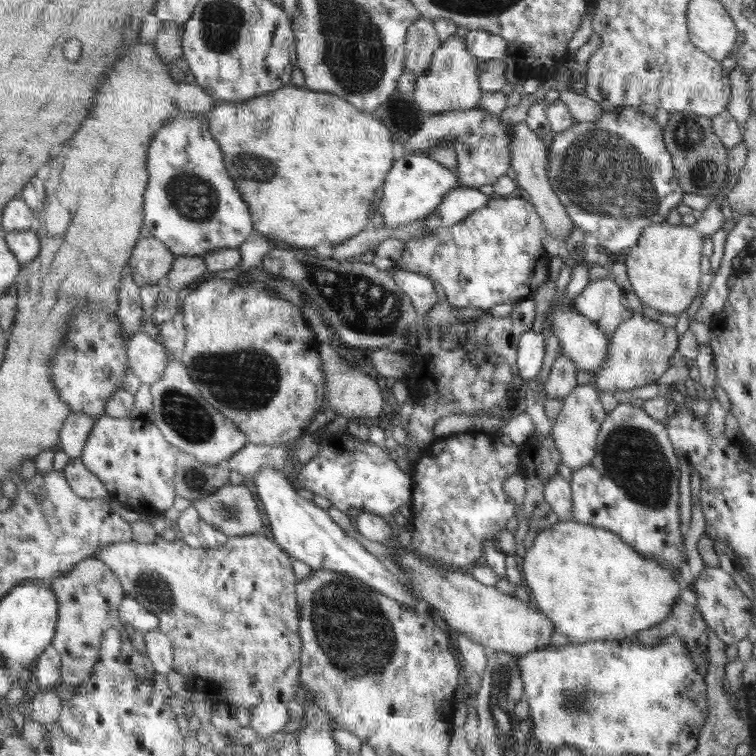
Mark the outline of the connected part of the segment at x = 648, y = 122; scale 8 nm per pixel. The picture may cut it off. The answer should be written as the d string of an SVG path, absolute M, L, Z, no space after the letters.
M627 106L618 110L605 112L598 120L594 120L594 122L579 122L564 132L553 134L548 162L548 178L550 184L553 186L553 191L558 195L560 202L566 207L568 216L572 219L575 226L583 230L583 232L590 233L596 237L599 244L609 254L620 253L627 251L630 247L637 246L638 239L641 238L645 228L666 221L666 216L668 216L670 208L678 206L678 202L682 198L682 190L680 190L680 182L677 180L672 154L666 152L666 146L664 146L665 138L662 138L662 127L656 122L654 117L645 115L641 107Z

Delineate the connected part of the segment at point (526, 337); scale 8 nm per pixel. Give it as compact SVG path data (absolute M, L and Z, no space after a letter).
M530 329L522 333L519 339L516 365L518 375L526 382L534 379L540 372L542 358L544 358L544 340L542 340L544 333Z

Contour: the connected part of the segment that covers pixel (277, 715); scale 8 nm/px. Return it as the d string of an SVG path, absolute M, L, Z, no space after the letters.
M260 703L250 711L250 717L250 728L260 738L267 739L282 732L290 720L288 708L283 703Z

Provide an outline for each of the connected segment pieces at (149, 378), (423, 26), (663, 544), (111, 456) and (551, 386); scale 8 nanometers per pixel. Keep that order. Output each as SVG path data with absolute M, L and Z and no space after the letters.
M144 330L132 334L128 341L130 344L126 344L126 348L130 348L130 372L141 384L152 386L159 382L168 367L168 358L172 353L160 340L150 337Z
M428 17L414 22L407 31L404 46L404 70L419 77L427 72L434 51L441 45L433 22Z
M631 403L619 404L615 410L608 412L607 417L597 439L597 455L593 462L572 472L569 484L573 493L573 521L610 529L642 555L670 565L684 574L684 570L678 568L682 564L682 534L678 526L680 472L668 432L656 418Z
M103 415L97 419L93 433L89 437L85 449L79 456L80 460L95 473L109 489L109 498L113 503L121 504L123 507L130 507L133 512L138 513L142 518L154 519L164 514L164 510L172 508L172 500L176 500L176 493L172 496L172 466L177 470L178 449L165 440L164 434L153 423L152 419L114 418Z
M560 355L556 358L548 380L545 382L545 395L547 398L564 400L571 394L577 384L578 369L572 359Z

